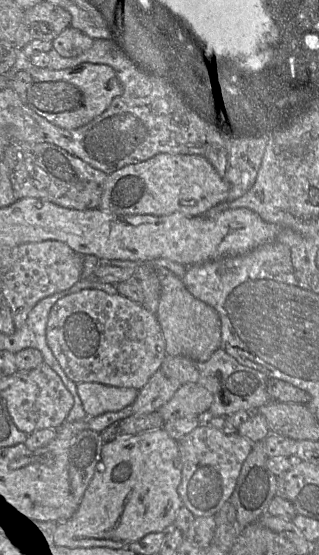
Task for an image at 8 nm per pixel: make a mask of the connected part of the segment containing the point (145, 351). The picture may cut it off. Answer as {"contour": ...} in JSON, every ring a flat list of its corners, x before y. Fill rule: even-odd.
{"contour":[[97,289,60,299,50,312,46,336,55,357,77,384,97,382,140,390,167,356,156,314,121,294,110,295]]}

